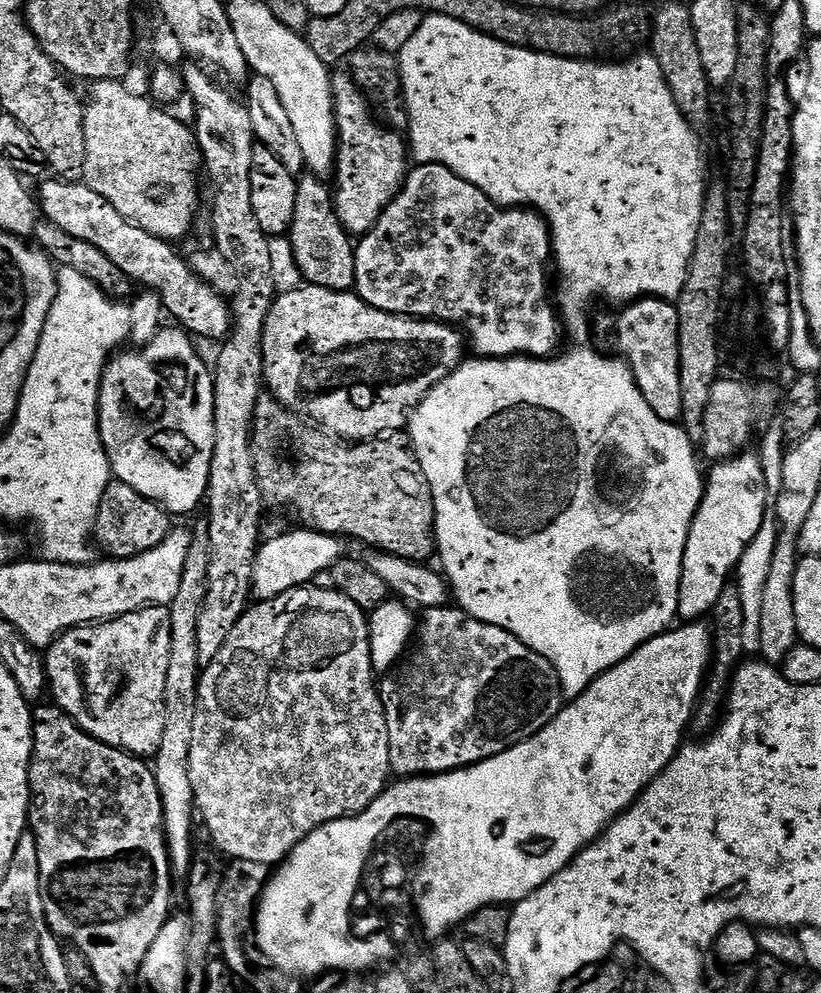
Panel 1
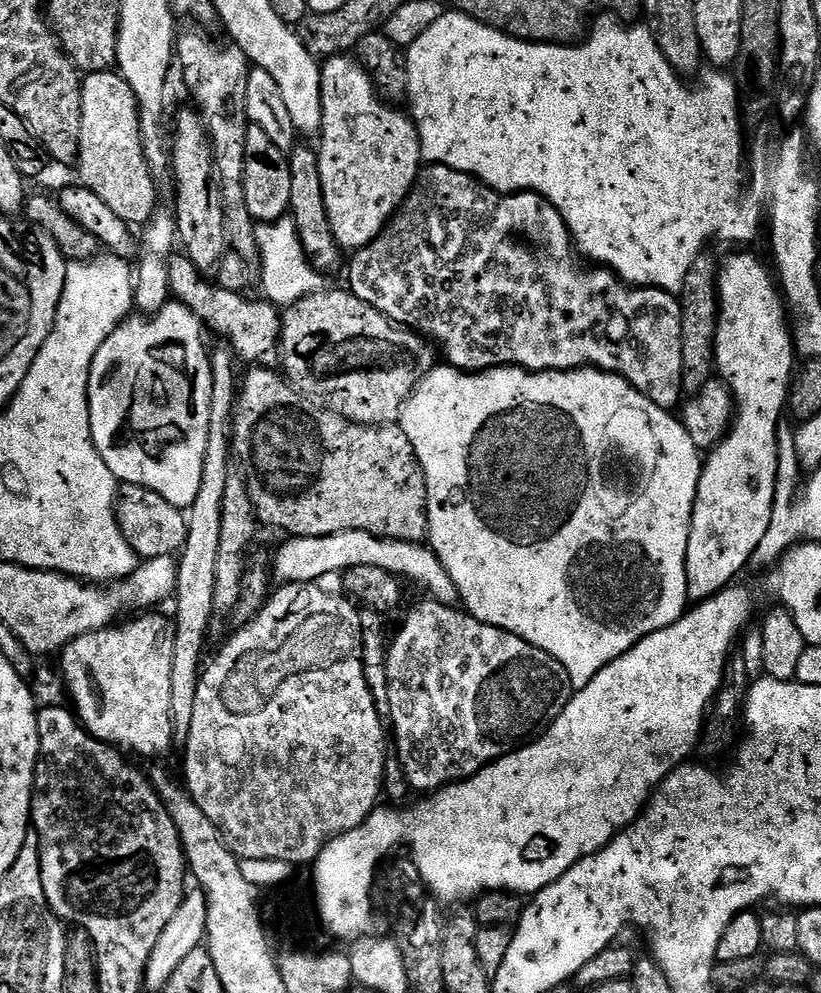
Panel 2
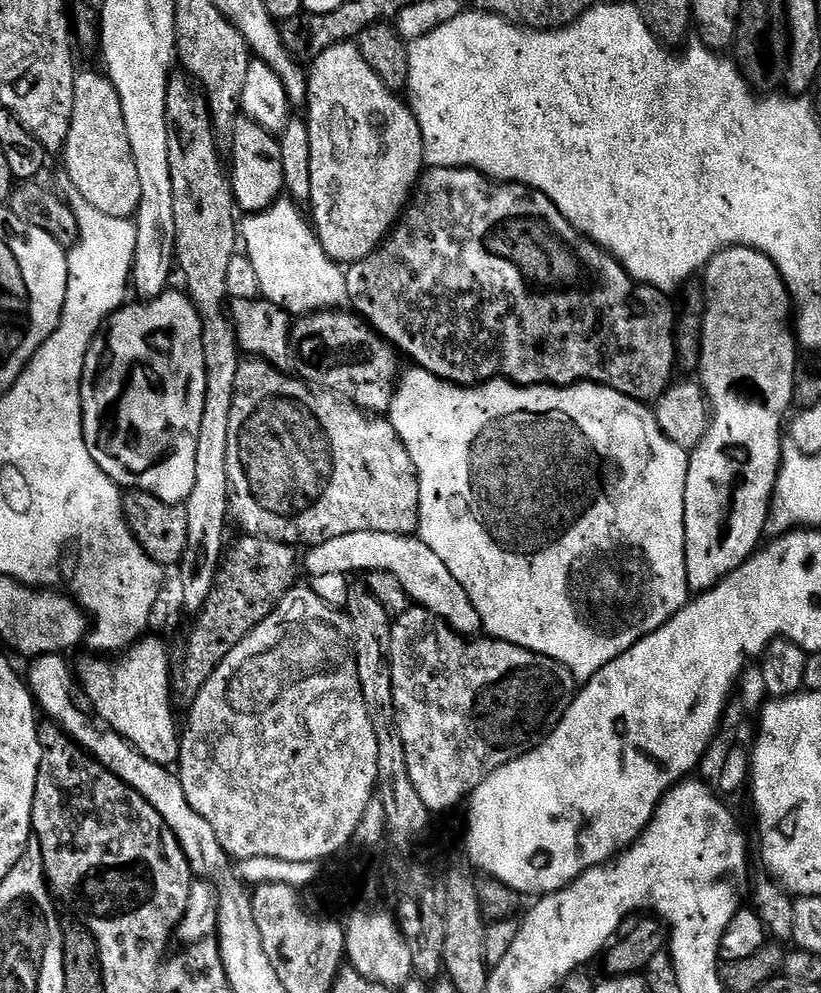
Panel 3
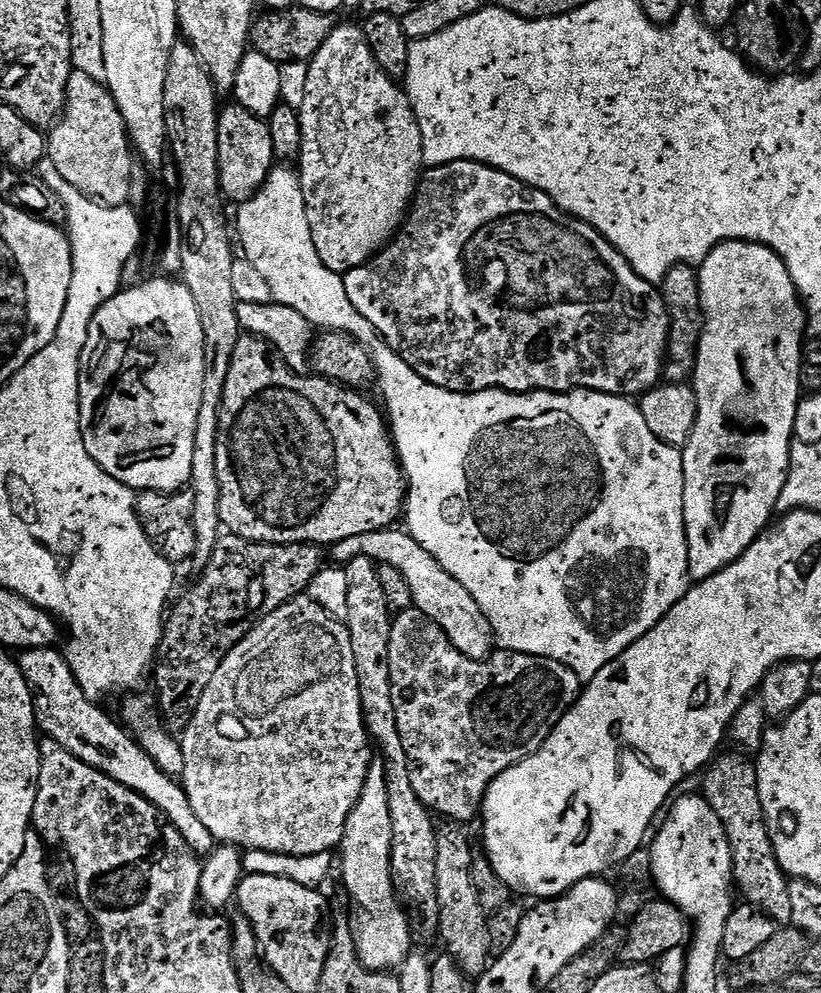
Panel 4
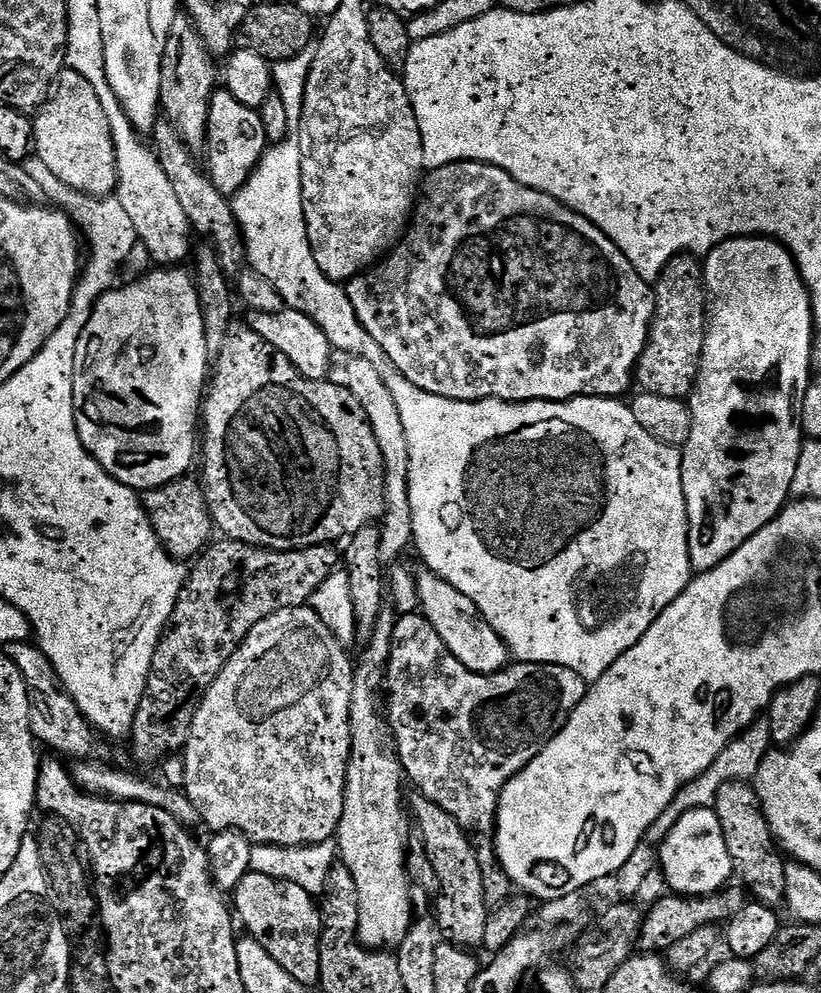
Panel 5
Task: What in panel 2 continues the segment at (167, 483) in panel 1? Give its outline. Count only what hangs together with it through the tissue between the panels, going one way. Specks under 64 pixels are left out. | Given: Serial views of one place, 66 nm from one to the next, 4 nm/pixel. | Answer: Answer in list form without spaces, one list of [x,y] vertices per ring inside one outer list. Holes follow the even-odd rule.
[[[169,302],[162,310],[151,314],[135,314],[125,324],[120,324],[109,331],[108,337],[98,346],[98,350],[92,359],[90,374],[88,375],[88,422],[92,444],[106,462],[106,466],[116,477],[117,481],[126,484],[137,484],[143,488],[154,490],[166,498],[175,508],[186,510],[192,502],[202,482],[202,466],[206,454],[206,442],[208,441],[208,427],[210,426],[210,390],[212,389],[212,363],[210,352],[204,349],[204,340],[200,337],[202,325],[200,319],[188,309],[185,304]]]

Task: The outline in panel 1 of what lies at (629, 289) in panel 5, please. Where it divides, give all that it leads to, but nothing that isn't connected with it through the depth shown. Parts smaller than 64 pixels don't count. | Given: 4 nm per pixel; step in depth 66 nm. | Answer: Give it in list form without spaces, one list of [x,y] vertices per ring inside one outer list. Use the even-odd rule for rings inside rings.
[[[416,164],[405,175],[404,182],[400,186],[400,193],[391,200],[385,207],[384,213],[378,218],[378,222],[372,227],[369,232],[365,232],[363,236],[359,237],[358,243],[355,245],[356,250],[356,287],[354,289],[357,296],[361,298],[370,306],[374,306],[383,312],[392,312],[395,316],[415,316],[421,320],[439,320],[441,324],[451,324],[453,326],[462,326],[466,333],[467,343],[470,345],[477,357],[480,358],[511,358],[514,356],[526,356],[529,358],[548,358],[553,355],[561,347],[560,332],[562,336],[562,320],[558,315],[557,309],[554,307],[554,300],[548,297],[548,268],[550,272],[550,261],[553,259],[552,255],[552,233],[548,231],[548,222],[540,215],[539,212],[527,207],[517,206],[515,208],[505,208],[499,204],[489,200],[486,194],[482,194],[482,190],[478,190],[478,186],[474,186],[466,178],[462,178],[458,174],[454,174],[454,170],[450,170],[445,164]],[[641,298],[623,305],[624,308],[613,322],[604,316],[595,321],[594,336],[600,339],[599,347],[604,350],[612,349],[619,359],[628,365],[636,385],[642,390],[646,402],[650,402],[650,410],[663,420],[679,421],[684,416],[682,402],[682,378],[680,377],[680,356],[678,350],[678,330],[680,315],[676,304],[671,300],[659,298]]]

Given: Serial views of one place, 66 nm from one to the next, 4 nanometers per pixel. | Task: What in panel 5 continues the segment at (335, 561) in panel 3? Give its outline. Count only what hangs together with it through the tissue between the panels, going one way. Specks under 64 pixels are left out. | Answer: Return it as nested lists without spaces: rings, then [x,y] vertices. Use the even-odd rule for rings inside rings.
[[[420,570],[416,572],[416,581],[420,594],[420,607],[422,615],[429,620],[438,630],[438,638],[446,642],[446,650],[466,666],[466,670],[474,670],[478,674],[494,674],[507,668],[510,663],[510,653],[507,646],[502,642],[500,635],[482,618],[478,606],[462,594],[462,590],[454,590],[450,582],[435,576],[433,572]]]

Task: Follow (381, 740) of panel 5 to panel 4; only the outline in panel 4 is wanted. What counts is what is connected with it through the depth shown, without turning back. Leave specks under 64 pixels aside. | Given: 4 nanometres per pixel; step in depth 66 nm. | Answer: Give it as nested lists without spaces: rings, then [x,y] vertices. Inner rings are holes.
[[[373,762],[368,768],[362,794],[346,822],[344,840],[338,849],[338,872],[344,875],[344,888],[352,899],[350,923],[358,956],[367,968],[375,972],[399,970],[414,951],[412,927],[408,925],[409,913],[398,895],[396,877],[392,872],[393,838],[390,790],[386,788],[384,766]]]

